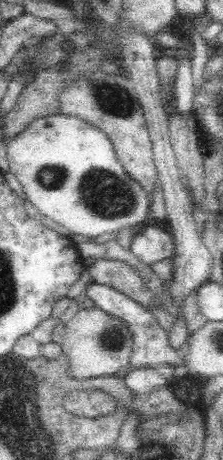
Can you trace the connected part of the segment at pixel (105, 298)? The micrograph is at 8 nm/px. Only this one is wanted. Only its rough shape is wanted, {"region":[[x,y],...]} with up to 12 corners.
{"region":[[95,282],[85,293],[129,325],[130,370],[182,365],[183,351],[139,301]]}

